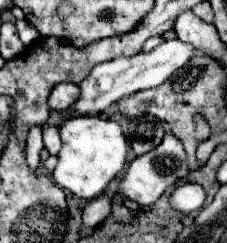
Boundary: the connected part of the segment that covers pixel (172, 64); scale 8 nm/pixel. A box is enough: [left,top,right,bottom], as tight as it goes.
[45,39,195,125]

